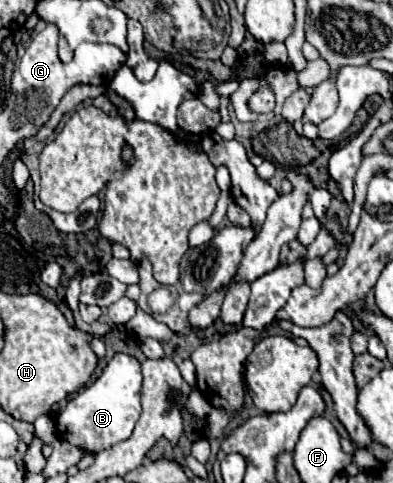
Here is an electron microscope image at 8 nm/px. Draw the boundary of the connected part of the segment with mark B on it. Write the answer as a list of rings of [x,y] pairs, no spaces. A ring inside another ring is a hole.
[[[116,353],[104,367],[102,375],[82,391],[78,391],[56,419],[56,429],[68,443],[98,453],[120,441],[126,441],[140,417],[142,373],[140,363],[124,353]]]

